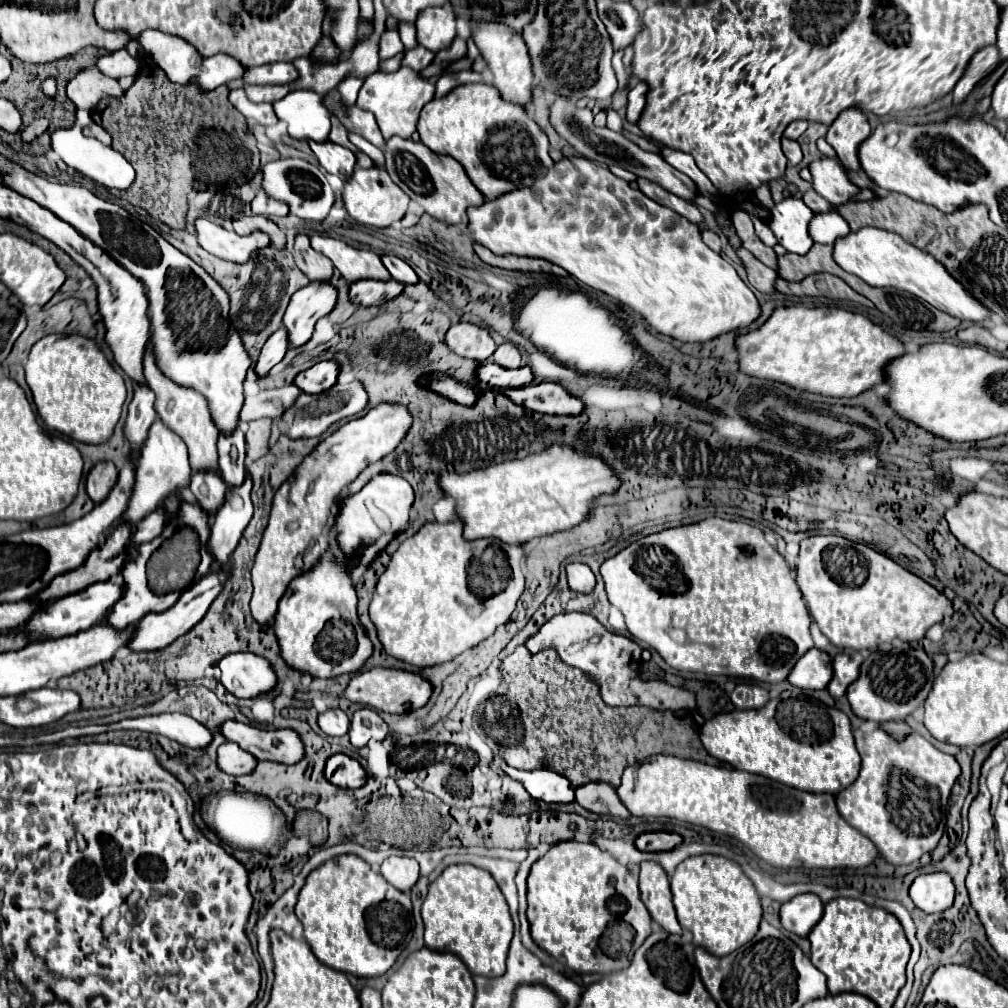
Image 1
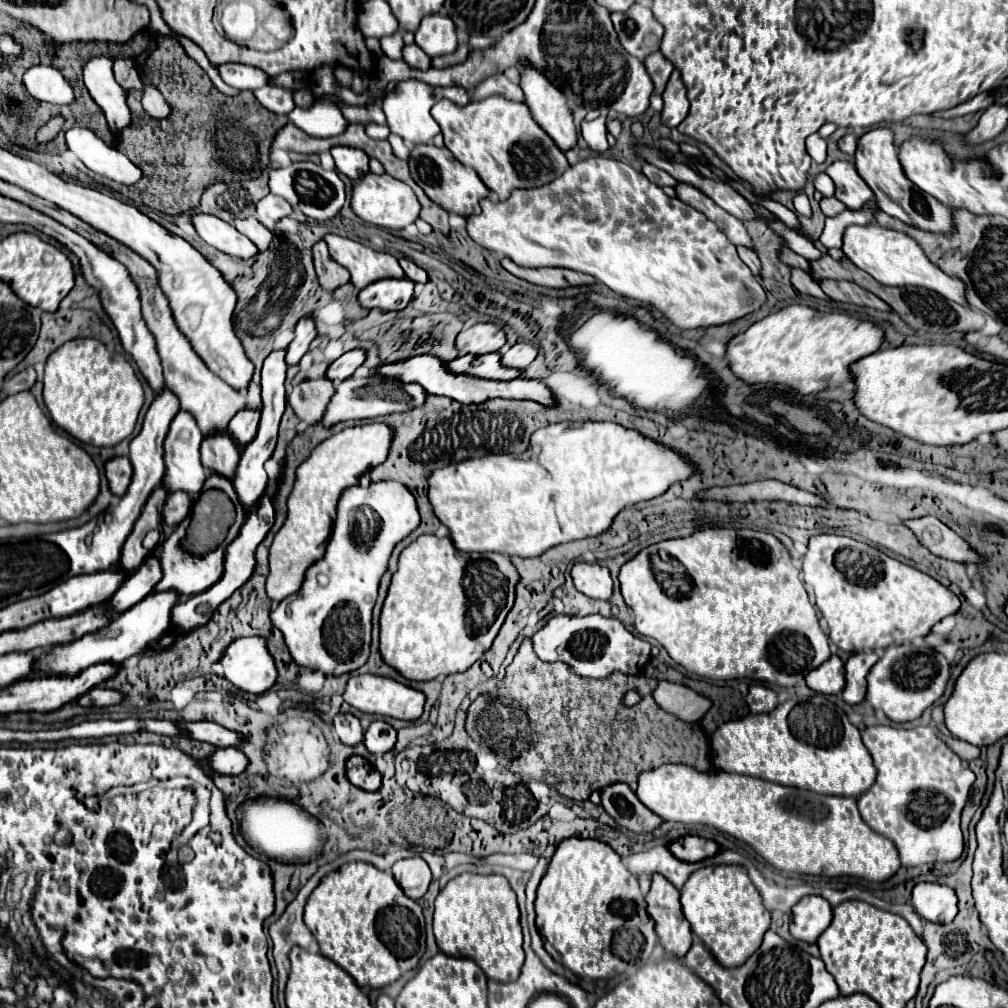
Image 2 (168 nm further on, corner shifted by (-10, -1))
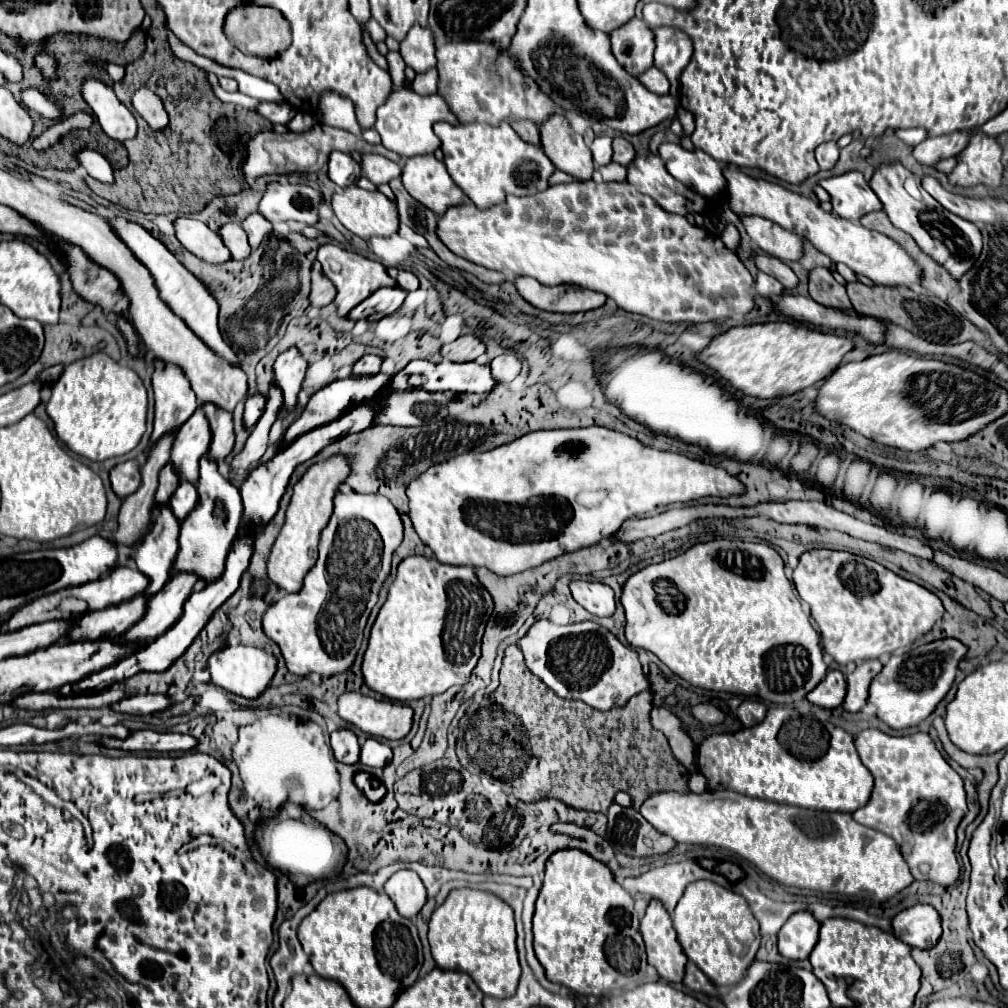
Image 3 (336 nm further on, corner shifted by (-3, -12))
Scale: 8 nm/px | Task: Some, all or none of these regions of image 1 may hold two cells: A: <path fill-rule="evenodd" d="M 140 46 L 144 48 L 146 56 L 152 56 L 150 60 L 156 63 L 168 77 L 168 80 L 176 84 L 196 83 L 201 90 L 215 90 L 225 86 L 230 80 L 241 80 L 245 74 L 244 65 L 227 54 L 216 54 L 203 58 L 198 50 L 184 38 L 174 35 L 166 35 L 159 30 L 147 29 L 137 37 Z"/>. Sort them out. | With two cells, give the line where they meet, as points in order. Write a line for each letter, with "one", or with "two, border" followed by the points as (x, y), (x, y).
A: one

